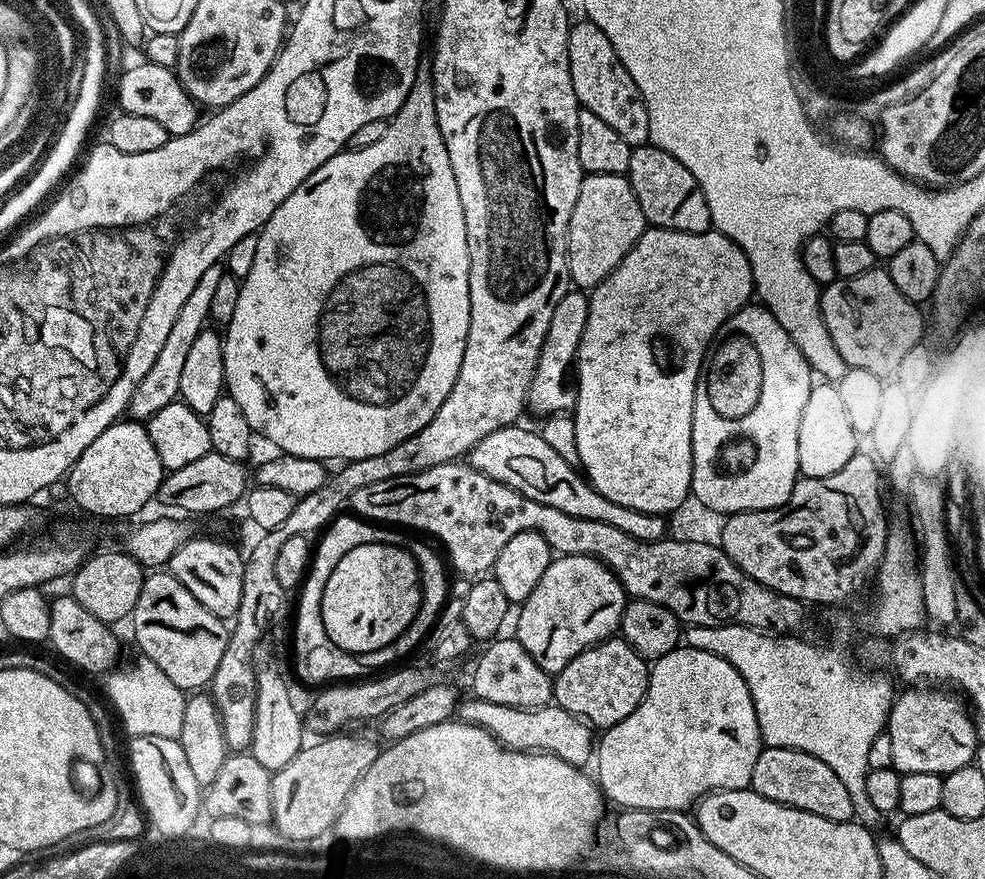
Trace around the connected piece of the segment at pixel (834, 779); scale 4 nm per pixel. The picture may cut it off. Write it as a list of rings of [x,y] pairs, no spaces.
[[[761,747],[758,762],[754,762],[750,787],[762,794],[762,798],[770,798],[770,802],[802,810],[806,814],[818,814],[818,818],[830,818],[830,822],[848,822],[854,817],[854,802],[850,802],[850,794],[838,774],[834,774],[822,758],[814,758],[814,754],[806,754],[802,750]]]

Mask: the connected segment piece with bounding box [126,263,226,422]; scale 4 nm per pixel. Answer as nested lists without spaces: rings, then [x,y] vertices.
[[[219,263],[210,266],[202,278],[198,278],[198,286],[194,286],[190,298],[182,302],[182,310],[178,310],[178,318],[174,318],[174,326],[170,326],[170,334],[166,334],[166,342],[162,342],[162,350],[158,350],[158,358],[154,358],[150,370],[146,370],[142,382],[134,386],[134,394],[130,394],[130,402],[126,409],[127,415],[136,422],[147,422],[162,406],[177,403],[182,386],[182,369],[194,338],[202,331],[210,320],[210,302],[214,298],[214,290],[218,287],[219,279],[226,274]]]

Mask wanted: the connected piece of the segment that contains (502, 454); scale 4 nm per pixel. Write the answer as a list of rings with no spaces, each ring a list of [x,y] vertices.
[[[513,426],[499,428],[494,434],[486,434],[482,442],[478,442],[466,455],[467,463],[474,470],[518,490],[526,498],[534,498],[534,502],[542,502],[542,506],[554,506],[554,510],[562,510],[562,514],[570,514],[574,518],[590,518],[594,522],[606,522],[610,526],[618,526],[622,534],[630,534],[630,538],[650,544],[653,540],[665,539],[665,517],[659,512],[639,512],[626,506],[618,506],[618,502],[610,502],[598,490],[588,483],[577,469],[565,462],[560,455],[540,436],[539,431]]]

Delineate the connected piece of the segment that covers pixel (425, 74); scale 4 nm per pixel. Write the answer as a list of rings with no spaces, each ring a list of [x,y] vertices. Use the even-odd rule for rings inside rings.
[[[422,66],[422,67],[420,67],[420,68],[419,68],[419,69],[418,69],[418,70],[417,70],[417,72],[416,72],[416,81],[415,81],[415,82],[414,82],[414,86],[413,86],[413,87],[412,87],[412,89],[411,89],[411,90],[410,90],[410,94],[409,94],[409,95],[408,95],[408,97],[407,97],[407,98],[406,98],[406,102],[402,102],[402,106],[401,106],[401,107],[400,107],[400,108],[399,108],[399,110],[397,110],[397,112],[396,112],[396,113],[394,113],[394,115],[393,115],[393,116],[392,116],[392,117],[390,117],[390,119],[389,119],[389,120],[388,120],[388,129],[387,129],[387,130],[386,130],[386,134],[382,134],[382,138],[378,138],[378,142],[374,142],[374,146],[366,146],[366,147],[365,147],[365,148],[352,148],[352,149],[351,149],[351,150],[341,150],[341,152],[340,152],[340,153],[339,153],[339,154],[337,154],[337,156],[332,156],[332,157],[331,157],[331,158],[329,158],[329,160],[328,160],[328,161],[327,161],[327,162],[325,162],[325,164],[323,164],[323,165],[322,165],[322,166],[318,166],[318,167],[317,167],[317,168],[316,168],[316,169],[314,169],[314,171],[312,171],[312,172],[311,172],[311,173],[310,173],[310,174],[309,174],[309,176],[307,176],[307,178],[306,178],[306,179],[305,179],[305,180],[303,180],[303,181],[302,181],[302,183],[301,183],[301,184],[299,184],[299,186],[298,186],[298,187],[297,187],[297,188],[296,188],[296,189],[295,189],[295,190],[294,190],[294,191],[293,191],[293,192],[292,192],[292,193],[291,193],[291,194],[290,194],[290,198],[286,198],[286,199],[285,199],[285,200],[283,200],[283,202],[282,202],[282,203],[281,203],[281,204],[280,204],[280,205],[279,205],[279,206],[278,206],[278,210],[274,210],[274,214],[273,214],[273,215],[272,215],[272,217],[271,217],[271,218],[270,218],[270,219],[269,219],[269,220],[268,220],[268,221],[267,221],[267,222],[265,222],[265,223],[264,223],[264,227],[263,227],[263,228],[261,228],[261,229],[260,229],[260,231],[259,231],[259,233],[258,233],[258,254],[254,254],[254,266],[253,266],[253,267],[252,267],[252,269],[251,269],[251,270],[250,270],[250,274],[249,274],[249,275],[248,275],[248,277],[247,277],[247,278],[245,278],[245,279],[244,279],[244,281],[242,281],[242,283],[241,283],[241,286],[240,286],[240,293],[239,293],[239,294],[238,294],[238,306],[234,306],[234,312],[235,312],[235,316],[232,316],[232,317],[231,317],[231,318],[230,318],[230,322],[229,322],[229,323],[228,323],[228,324],[227,324],[227,326],[226,326],[226,371],[225,371],[225,373],[224,373],[224,382],[225,382],[225,385],[226,385],[226,392],[227,392],[227,395],[229,395],[229,396],[232,396],[232,397],[233,397],[233,398],[234,398],[234,402],[238,402],[238,406],[242,406],[242,414],[246,414],[246,422],[247,422],[247,423],[248,423],[248,424],[249,424],[249,426],[251,426],[251,428],[252,428],[252,431],[253,431],[253,433],[255,433],[255,435],[256,435],[256,436],[257,436],[257,437],[260,437],[260,436],[265,436],[265,438],[266,438],[266,439],[268,439],[268,440],[269,440],[269,442],[270,442],[270,443],[272,443],[272,444],[273,444],[273,446],[274,446],[274,447],[276,447],[276,448],[273,448],[273,449],[276,449],[276,450],[279,450],[279,451],[280,451],[280,452],[281,452],[281,453],[284,453],[284,454],[287,454],[287,455],[290,455],[290,456],[301,456],[301,457],[302,457],[302,458],[310,458],[310,459],[311,459],[311,460],[319,460],[319,461],[321,461],[321,462],[329,462],[329,461],[328,461],[328,460],[336,460],[336,461],[335,461],[335,462],[347,462],[347,461],[350,461],[350,460],[357,460],[357,459],[358,459],[358,458],[370,458],[370,457],[371,457],[371,456],[373,456],[373,455],[374,455],[374,454],[386,454],[386,453],[387,453],[387,452],[388,452],[388,451],[389,451],[389,450],[391,450],[391,449],[392,449],[392,448],[393,448],[393,447],[394,447],[394,446],[398,446],[398,445],[399,445],[399,444],[400,444],[400,443],[402,443],[402,441],[404,441],[404,440],[409,440],[409,439],[410,439],[410,438],[411,438],[411,437],[412,437],[412,434],[413,434],[413,432],[417,432],[417,431],[418,431],[418,430],[422,430],[422,426],[426,426],[426,425],[427,425],[427,424],[429,424],[429,423],[430,423],[430,421],[431,421],[431,420],[432,420],[432,419],[433,419],[433,418],[434,418],[434,414],[435,414],[435,413],[436,413],[436,408],[437,408],[437,407],[438,407],[438,406],[442,406],[442,402],[443,402],[443,401],[444,401],[444,399],[445,399],[445,398],[446,398],[446,394],[450,394],[450,386],[451,386],[451,385],[452,385],[452,383],[453,383],[453,382],[454,382],[454,378],[458,378],[458,370],[459,370],[459,369],[460,369],[460,354],[461,354],[461,353],[462,353],[462,352],[464,352],[464,351],[465,351],[465,350],[466,350],[466,338],[467,338],[467,337],[468,337],[468,331],[469,331],[469,330],[470,330],[470,282],[469,282],[469,281],[468,281],[468,275],[469,275],[469,274],[470,274],[470,254],[469,254],[469,253],[468,253],[468,239],[467,239],[467,238],[466,238],[466,218],[465,218],[465,217],[464,217],[464,215],[463,215],[463,214],[462,214],[462,198],[458,198],[458,182],[454,182],[454,170],[453,170],[453,169],[452,169],[452,167],[451,167],[451,166],[450,166],[450,154],[446,154],[446,142],[445,142],[445,141],[444,141],[444,139],[443,139],[443,138],[442,138],[442,134],[441,134],[441,133],[440,133],[440,127],[439,127],[439,126],[438,126],[438,114],[437,114],[437,113],[436,113],[436,95],[435,95],[435,94],[434,94],[434,90],[433,90],[433,89],[432,89],[432,81],[431,81],[431,78],[432,78],[432,69],[431,69],[431,67],[428,67],[428,66]]]

